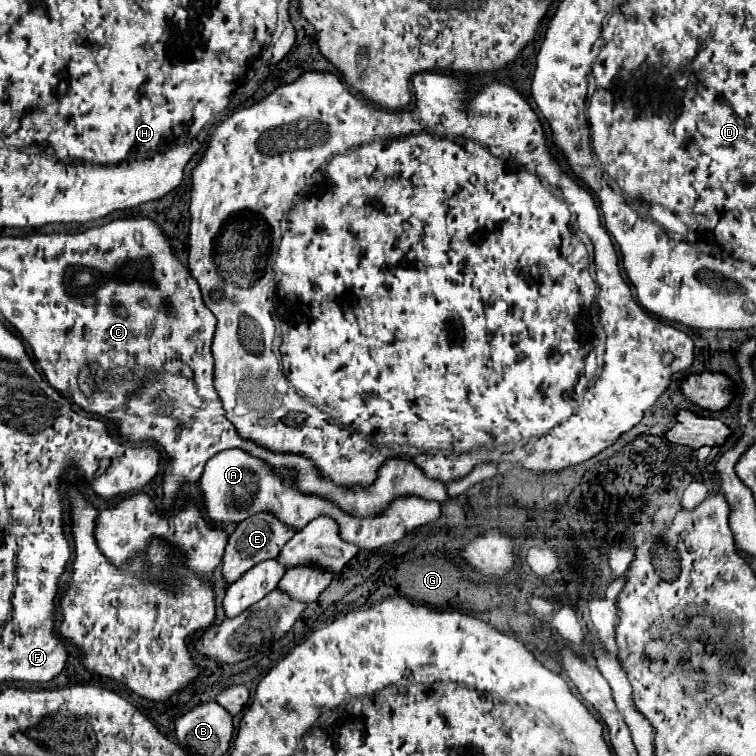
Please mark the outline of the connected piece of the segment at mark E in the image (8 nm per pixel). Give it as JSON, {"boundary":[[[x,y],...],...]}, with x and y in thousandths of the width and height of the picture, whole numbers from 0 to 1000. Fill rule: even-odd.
{"boundary":[[[345,677],[345,680],[337,680],[335,685],[327,685],[327,688],[316,690],[311,704],[303,709],[303,720],[300,720],[298,735],[295,735],[295,762],[298,762],[298,767],[311,770],[311,767],[316,767],[316,762],[321,762],[337,746],[369,735],[372,725],[390,709],[390,704],[393,704],[390,698],[380,696],[377,690],[372,690],[366,683],[361,683],[356,677]]]}

